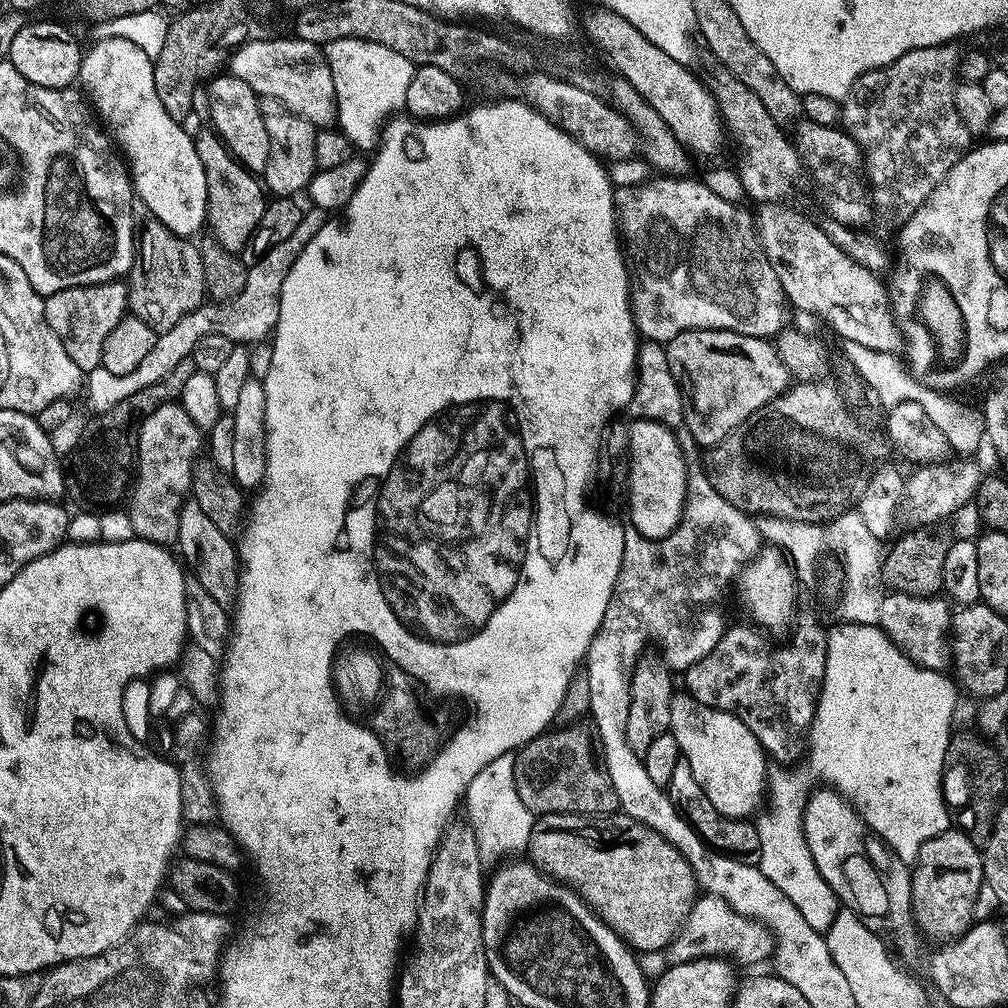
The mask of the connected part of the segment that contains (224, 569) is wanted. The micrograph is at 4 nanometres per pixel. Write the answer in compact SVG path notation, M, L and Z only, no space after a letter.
M189 499L180 512L175 547L180 548L179 555L182 557L187 571L191 575L192 572L196 575L196 580L200 583L197 584L199 591L210 594L210 598L214 602L223 606L232 606L237 603L242 571L237 545L225 534L222 534L213 522L210 522L210 518L206 516L205 511L198 506L198 502L194 499Z

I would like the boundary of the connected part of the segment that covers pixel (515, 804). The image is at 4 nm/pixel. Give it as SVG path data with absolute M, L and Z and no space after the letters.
M509 754L509 755L503 756L502 758L494 758L494 762L489 762L489 764L487 764L487 766L484 767L484 769L478 770L478 775L474 777L474 782L470 782L470 786L468 787L468 791L466 793L466 803L468 802L468 816L466 816L466 818L467 818L467 821L472 825L473 830L476 832L476 841L478 842L478 850L480 851L480 859L485 862L491 862L491 860L496 860L496 859L497 859L496 861L499 861L501 858L504 858L504 857L499 858L499 856L504 856L514 850L523 851L524 849L527 849L528 843L530 842L530 838L532 837L532 825L534 823L534 817L530 810L526 810L526 806L522 806L522 798L518 798L518 790L516 789L516 783L514 782L514 766L515 765L516 765L515 755Z

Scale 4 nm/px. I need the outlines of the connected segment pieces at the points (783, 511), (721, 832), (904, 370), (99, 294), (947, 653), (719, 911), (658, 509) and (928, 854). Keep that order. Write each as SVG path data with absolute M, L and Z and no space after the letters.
M796 382L781 396L750 414L750 418L746 418L746 422L742 422L742 426L734 429L722 443L707 449L703 461L710 486L714 486L730 506L749 516L828 524L859 505L862 494L866 494L870 486L870 478L893 452L887 435L881 429L879 432L876 428L867 428L848 409L843 394L832 382Z
M681 758L674 766L674 775L670 777L666 791L670 802L674 802L677 812L683 814L685 822L708 843L709 848L738 862L759 865L762 842L756 824L747 819L732 820L729 816L718 814L718 810L714 810L714 805L710 803L710 798L702 794L702 786L698 786L694 774L690 774L690 766L684 759Z
M860 347L848 348L848 360L856 367L856 372L872 387L872 392L884 403L885 409L893 408L898 402L918 402L922 410L926 410L930 422L942 430L942 434L948 440L948 447L953 453L966 454L982 444L982 420L968 408L963 408L956 400L950 400L949 395L941 394L937 389L929 388L923 381L912 375L907 363L894 353L884 353L878 350L864 349Z
M122 280L67 288L45 297L44 301L47 325L58 335L66 354L84 374L100 367L102 345L127 310L128 285Z
M889 591L882 602L882 610L879 611L878 626L894 642L894 646L898 646L898 650L907 654L919 668L947 673L954 664L950 643L954 608L947 599L944 601L940 598L936 594L911 596L905 592Z
M697 895L696 904L690 910L679 935L663 952L650 952L646 956L649 969L663 970L674 964L690 962L707 956L735 958L744 964L760 964L771 957L776 950L776 937L761 920L752 916L743 916L734 910L730 902L721 896Z
M633 419L628 430L628 458L630 468L626 475L626 500L630 502L631 527L646 540L663 540L670 535L681 520L688 492L688 471L685 468L684 452L677 433L656 420Z
M949 828L942 834L928 839L919 848L919 858L912 870L912 912L915 921L937 936L937 941L947 942L957 936L963 936L974 923L976 899L982 894L984 884L984 860L981 849L959 828Z

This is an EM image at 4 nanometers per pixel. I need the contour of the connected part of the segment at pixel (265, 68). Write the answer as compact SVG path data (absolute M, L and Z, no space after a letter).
M289 38L289 40L249 40L241 44L230 56L231 75L242 78L246 86L255 90L261 98L271 98L285 104L295 116L308 120L317 126L328 126L336 120L336 95L334 94L334 78L330 74L328 59L324 57L324 48L319 44L311 44L305 40Z

